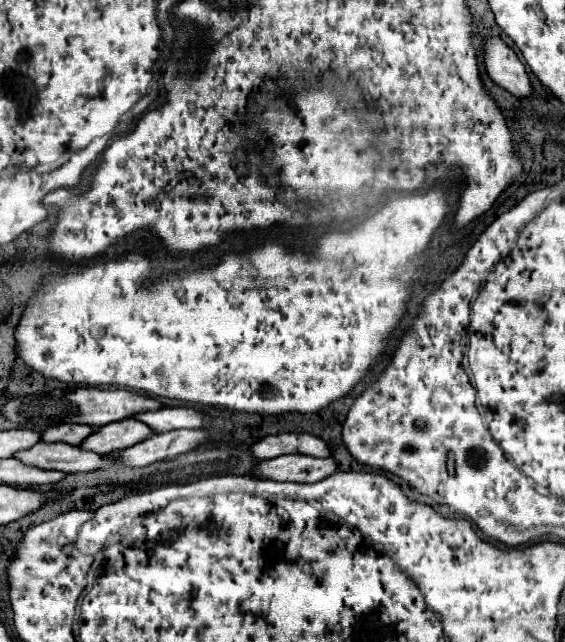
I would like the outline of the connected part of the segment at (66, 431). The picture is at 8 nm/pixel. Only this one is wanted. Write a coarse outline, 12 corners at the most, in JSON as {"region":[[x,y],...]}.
{"region":[[72,422],[50,426],[42,432],[44,442],[80,446],[94,428]]}

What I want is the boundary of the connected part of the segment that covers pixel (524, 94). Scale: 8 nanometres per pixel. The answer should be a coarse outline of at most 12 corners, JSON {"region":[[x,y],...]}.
{"region":[[500,38],[486,40],[488,76],[530,98],[524,64]]}

